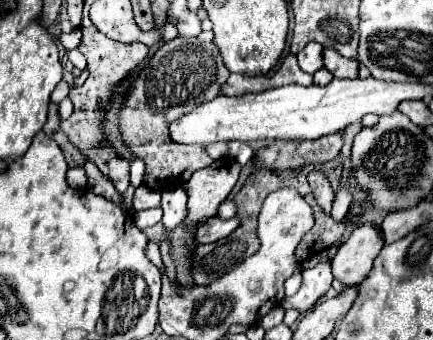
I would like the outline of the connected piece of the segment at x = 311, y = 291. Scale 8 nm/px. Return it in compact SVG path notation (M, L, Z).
M323 259L313 269L305 269L301 289L297 291L297 295L287 297L287 309L295 307L301 313L309 311L317 303L317 299L327 293L327 289L331 287L331 281L333 281L333 275L331 275L331 261L329 259Z

